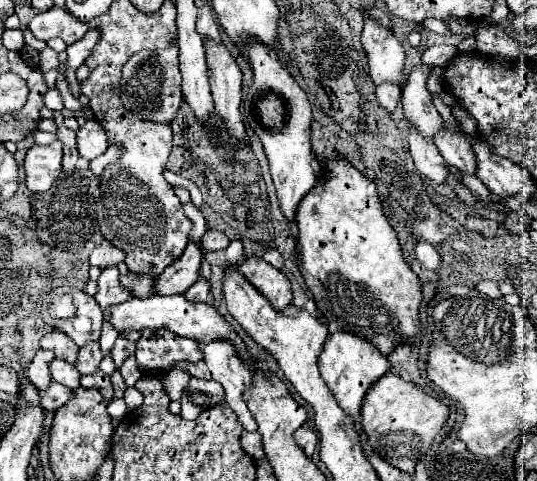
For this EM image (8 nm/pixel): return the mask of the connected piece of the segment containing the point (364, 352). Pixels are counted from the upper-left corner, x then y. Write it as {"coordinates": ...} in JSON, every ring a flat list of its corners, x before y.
{"coordinates":[[336,331,328,335,326,343,322,345,322,353,318,357,318,369,322,379,338,399,338,403,342,403,342,409,346,409,346,413,354,419,358,433,362,433,362,427,358,421,362,397,366,395,366,389,370,389,370,385,390,369,388,357,380,353,370,341,360,339,348,331]]}

